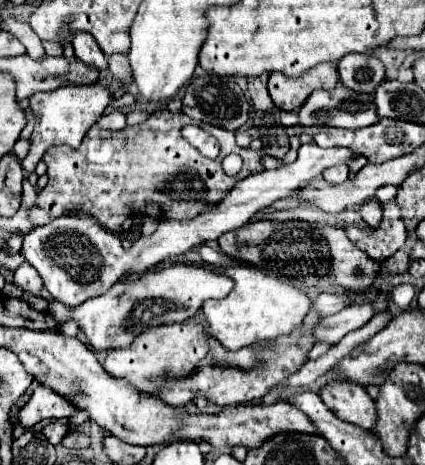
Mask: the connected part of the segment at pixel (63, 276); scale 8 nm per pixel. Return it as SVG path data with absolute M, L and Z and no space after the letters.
M302 144L294 164L276 170L264 170L260 174L244 178L218 206L192 220L160 220L154 234L138 238L128 250L122 248L118 234L104 230L104 226L100 226L92 216L60 216L50 224L38 226L30 234L26 234L20 252L24 254L26 262L38 270L44 280L44 288L52 298L66 306L78 306L88 298L104 294L124 274L148 272L166 258L176 258L196 244L218 240L220 234L242 228L260 208L266 208L276 200L290 196L292 190L308 186L308 182L320 176L326 168L334 164L354 162L358 160L358 156L360 154L352 152L350 148L320 148L316 144Z

